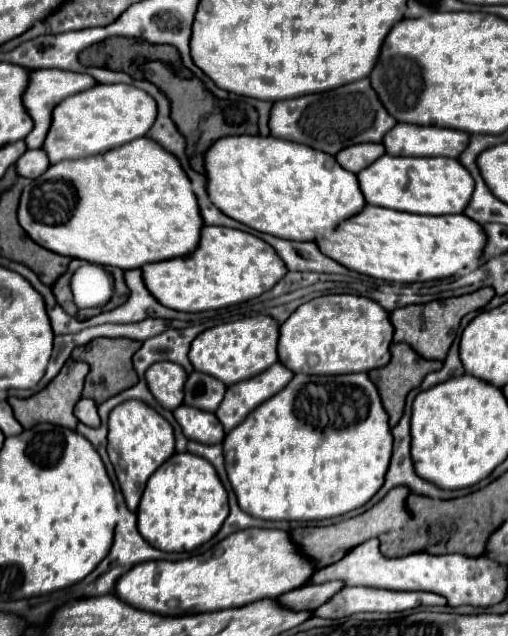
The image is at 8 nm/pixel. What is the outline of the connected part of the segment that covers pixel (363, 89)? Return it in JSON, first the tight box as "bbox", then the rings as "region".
{"bbox":[270,78,396,154],"region":[[[368,78],[340,86],[330,92],[274,102],[274,108],[270,112],[272,136],[300,142],[326,154],[338,154],[342,148],[352,144],[382,142],[384,134],[392,130],[392,126],[396,126],[396,118],[392,118],[388,110],[384,110]]]}

